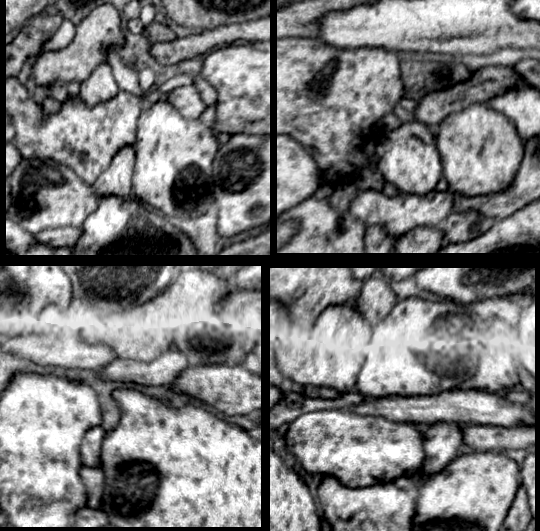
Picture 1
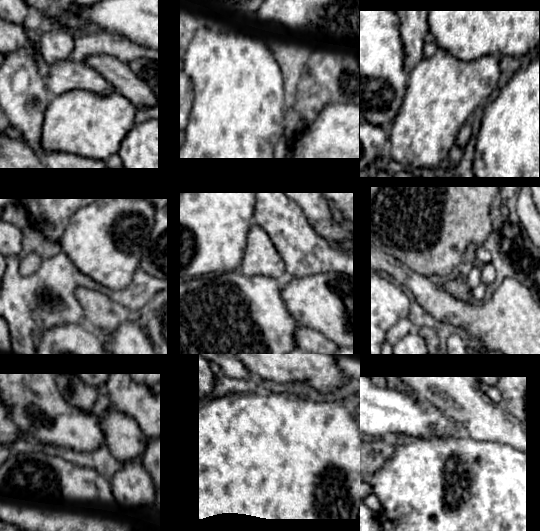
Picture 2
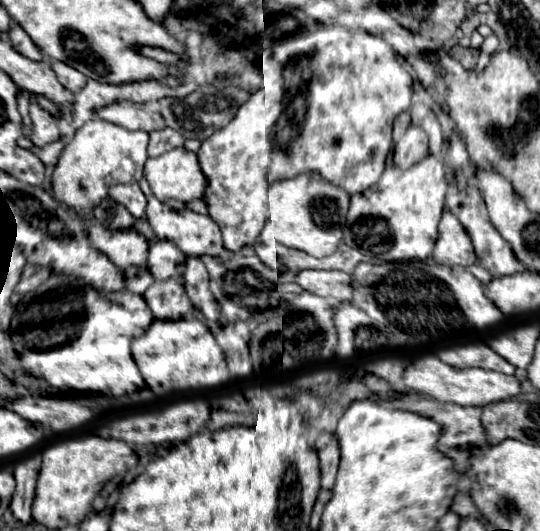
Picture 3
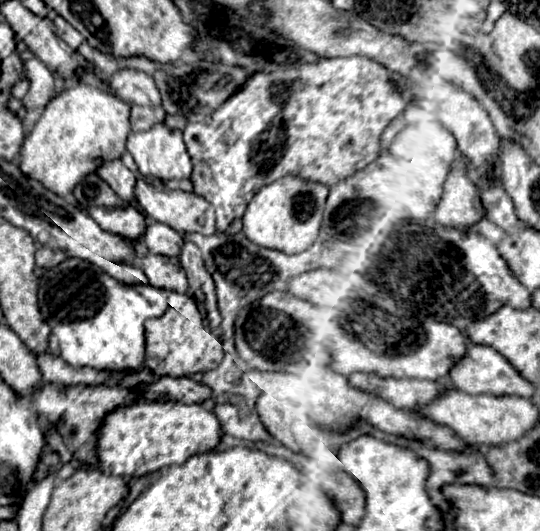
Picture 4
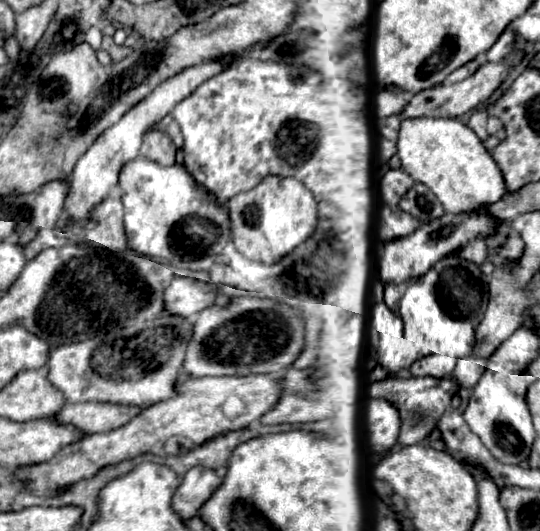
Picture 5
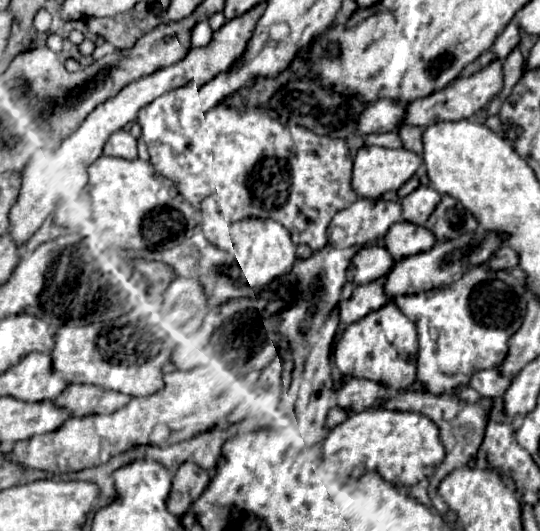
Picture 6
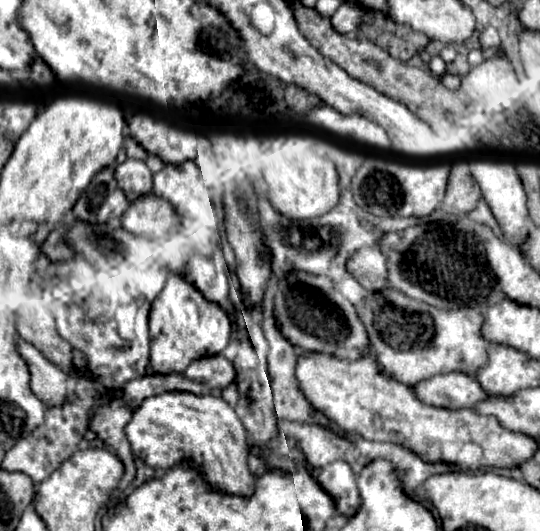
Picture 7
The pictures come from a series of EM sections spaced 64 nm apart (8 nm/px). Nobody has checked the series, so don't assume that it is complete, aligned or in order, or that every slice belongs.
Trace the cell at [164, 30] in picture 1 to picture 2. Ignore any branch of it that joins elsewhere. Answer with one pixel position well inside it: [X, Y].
[459, 288]

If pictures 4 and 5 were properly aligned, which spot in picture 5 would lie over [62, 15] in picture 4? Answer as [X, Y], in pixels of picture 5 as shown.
[470, 56]

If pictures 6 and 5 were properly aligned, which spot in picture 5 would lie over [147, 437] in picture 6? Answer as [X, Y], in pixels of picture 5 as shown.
[150, 450]

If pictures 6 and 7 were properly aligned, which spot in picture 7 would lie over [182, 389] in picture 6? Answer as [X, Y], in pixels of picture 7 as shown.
[349, 375]

